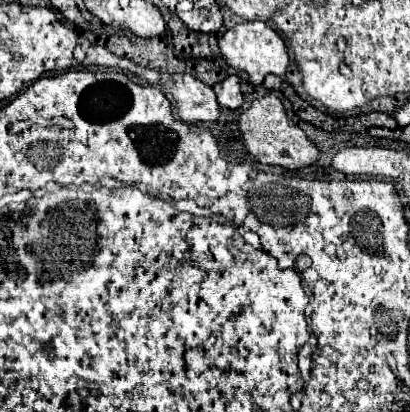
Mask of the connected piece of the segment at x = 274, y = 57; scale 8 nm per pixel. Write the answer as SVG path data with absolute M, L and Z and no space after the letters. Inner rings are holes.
M264 22L238 24L238 26L230 28L230 30L226 30L220 36L218 44L220 44L220 54L226 60L226 64L232 66L232 68L244 70L248 74L250 84L262 84L268 74L284 76L284 72L288 68L288 54L286 54L286 46L284 46L280 34L274 32Z

